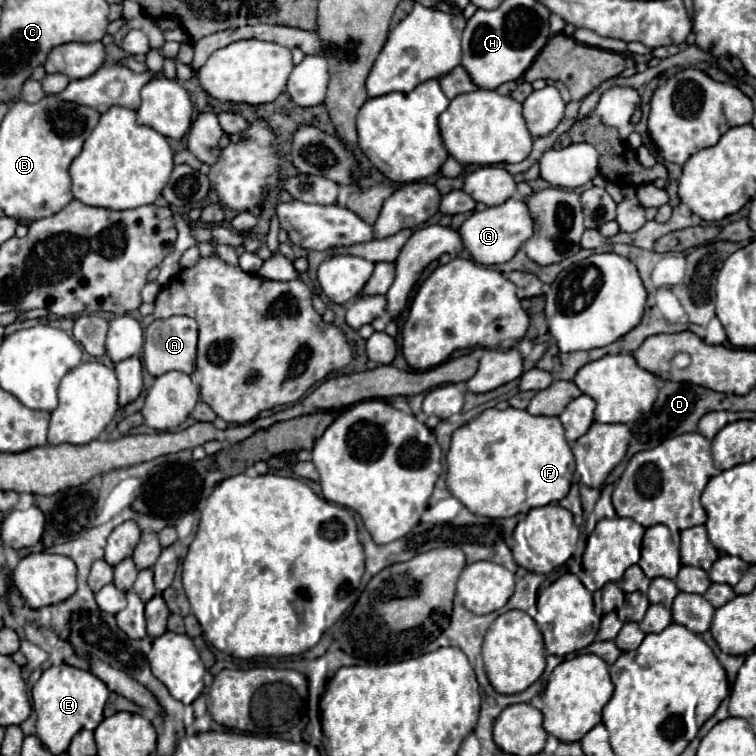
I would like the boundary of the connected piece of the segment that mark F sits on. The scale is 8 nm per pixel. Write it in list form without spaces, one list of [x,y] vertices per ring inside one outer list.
[[[489,408],[457,428],[447,452],[447,490],[473,514],[509,518],[567,496],[575,472],[573,452],[555,416],[531,416],[527,410]]]

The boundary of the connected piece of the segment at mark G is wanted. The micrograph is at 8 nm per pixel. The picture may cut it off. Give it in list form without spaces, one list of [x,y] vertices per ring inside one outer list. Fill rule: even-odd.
[[[509,198],[501,206],[491,206],[491,208],[473,212],[473,216],[463,222],[459,232],[463,238],[465,250],[471,252],[475,262],[485,266],[503,264],[503,262],[509,262],[515,256],[515,252],[523,246],[523,242],[533,236],[533,218],[525,200]]]

